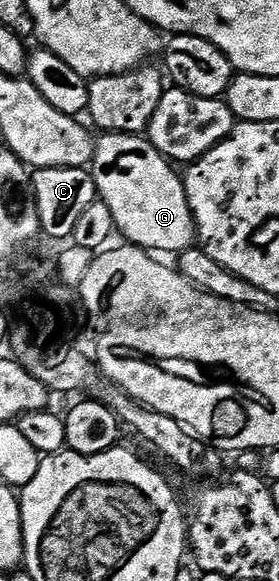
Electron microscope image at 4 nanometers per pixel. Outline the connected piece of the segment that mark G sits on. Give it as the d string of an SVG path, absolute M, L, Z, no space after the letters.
M103 134L94 144L94 161L92 174L94 184L98 190L98 199L112 211L114 226L117 234L123 235L127 244L141 247L144 251L159 253L158 251L174 251L181 253L189 247L195 246L196 232L192 209L188 205L186 184L183 176L178 175L175 164L164 158L160 152L150 144L149 138L142 135L112 135Z

